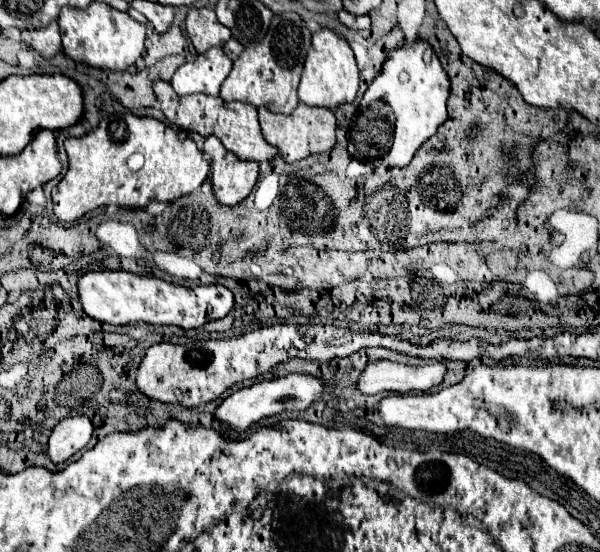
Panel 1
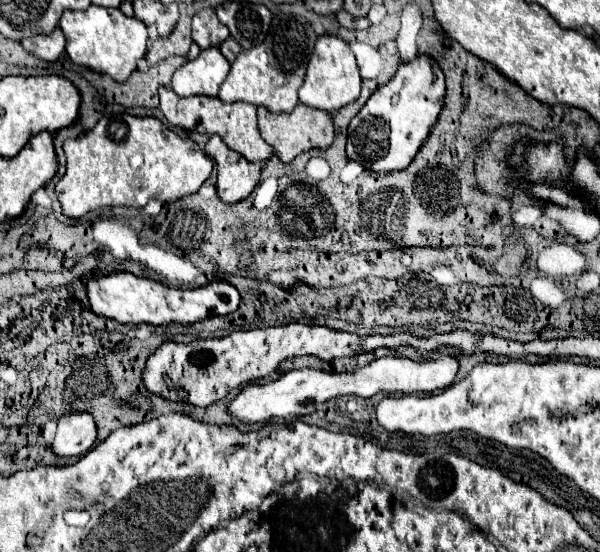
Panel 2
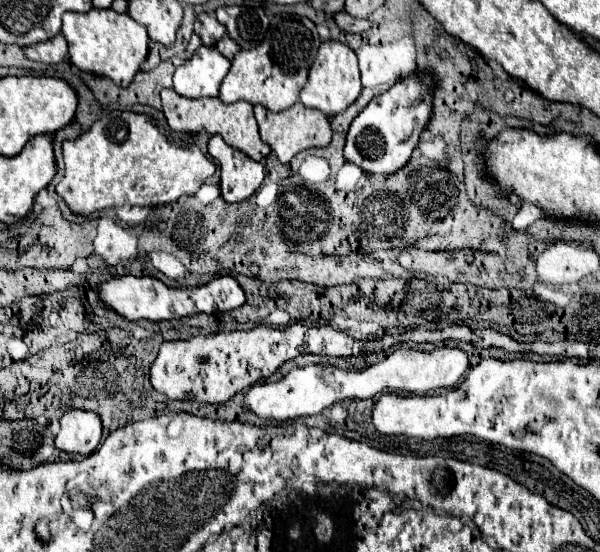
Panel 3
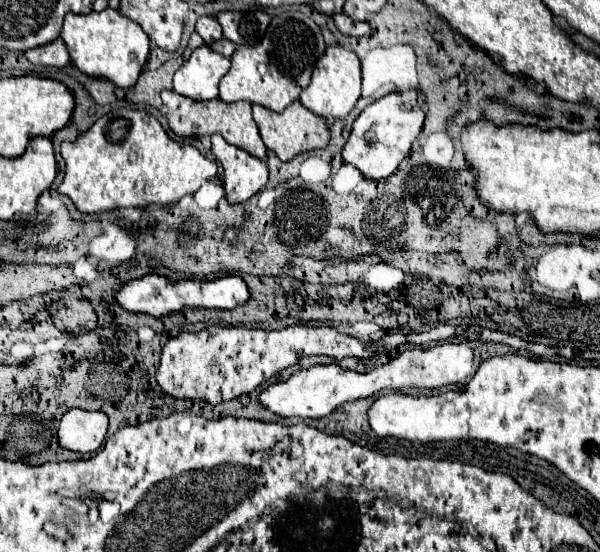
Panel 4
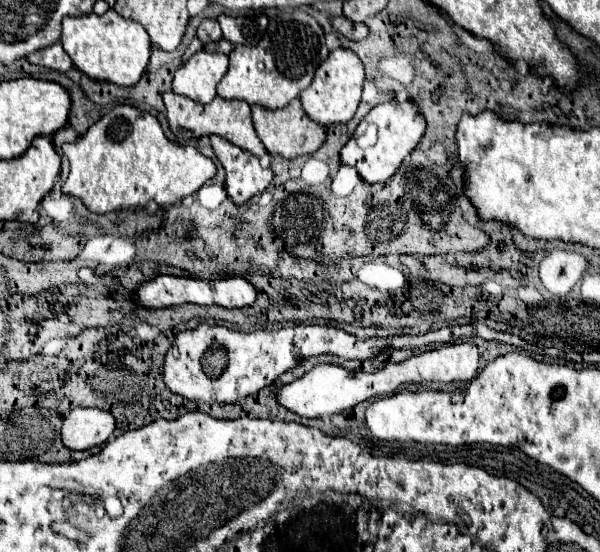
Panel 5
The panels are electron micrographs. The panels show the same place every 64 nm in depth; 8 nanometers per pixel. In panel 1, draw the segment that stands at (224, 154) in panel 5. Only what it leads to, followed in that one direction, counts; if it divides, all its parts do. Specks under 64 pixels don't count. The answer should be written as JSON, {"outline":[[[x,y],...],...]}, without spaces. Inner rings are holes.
{"outline":[[[216,136],[206,138],[204,154],[212,158],[212,188],[218,202],[226,206],[242,202],[258,180],[258,162],[242,162]]]}

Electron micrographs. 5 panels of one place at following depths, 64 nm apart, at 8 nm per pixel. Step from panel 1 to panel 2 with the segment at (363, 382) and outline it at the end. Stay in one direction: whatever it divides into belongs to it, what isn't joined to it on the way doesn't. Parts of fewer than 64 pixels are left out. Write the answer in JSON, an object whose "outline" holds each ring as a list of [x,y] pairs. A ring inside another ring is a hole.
{"outline":[[[442,354],[436,360],[412,360],[406,356],[384,356],[356,372],[328,372],[316,368],[290,370],[278,380],[246,386],[230,404],[230,412],[244,422],[266,422],[270,418],[294,418],[316,412],[316,408],[338,396],[370,398],[378,392],[386,394],[420,394],[436,392],[454,384],[460,370],[456,354]]]}

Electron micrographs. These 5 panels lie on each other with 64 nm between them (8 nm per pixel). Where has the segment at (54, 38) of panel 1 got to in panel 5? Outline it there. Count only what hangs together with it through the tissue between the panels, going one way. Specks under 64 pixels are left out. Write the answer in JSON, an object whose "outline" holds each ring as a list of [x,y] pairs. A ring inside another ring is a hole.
{"outline":[[[60,42],[52,44],[50,48],[44,48],[44,50],[38,50],[38,52],[30,54],[28,62],[38,64],[38,66],[46,66],[46,68],[52,68],[52,70],[60,70],[60,72],[68,72],[72,68],[72,60],[64,52]]]}

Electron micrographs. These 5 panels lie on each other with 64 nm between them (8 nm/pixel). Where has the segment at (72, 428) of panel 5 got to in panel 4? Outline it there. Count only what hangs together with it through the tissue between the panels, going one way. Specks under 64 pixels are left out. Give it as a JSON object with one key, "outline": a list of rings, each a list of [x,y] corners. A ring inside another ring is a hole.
{"outline":[[[82,408],[68,410],[58,428],[58,442],[66,450],[80,454],[98,450],[108,432],[108,416],[104,412],[90,412]]]}

